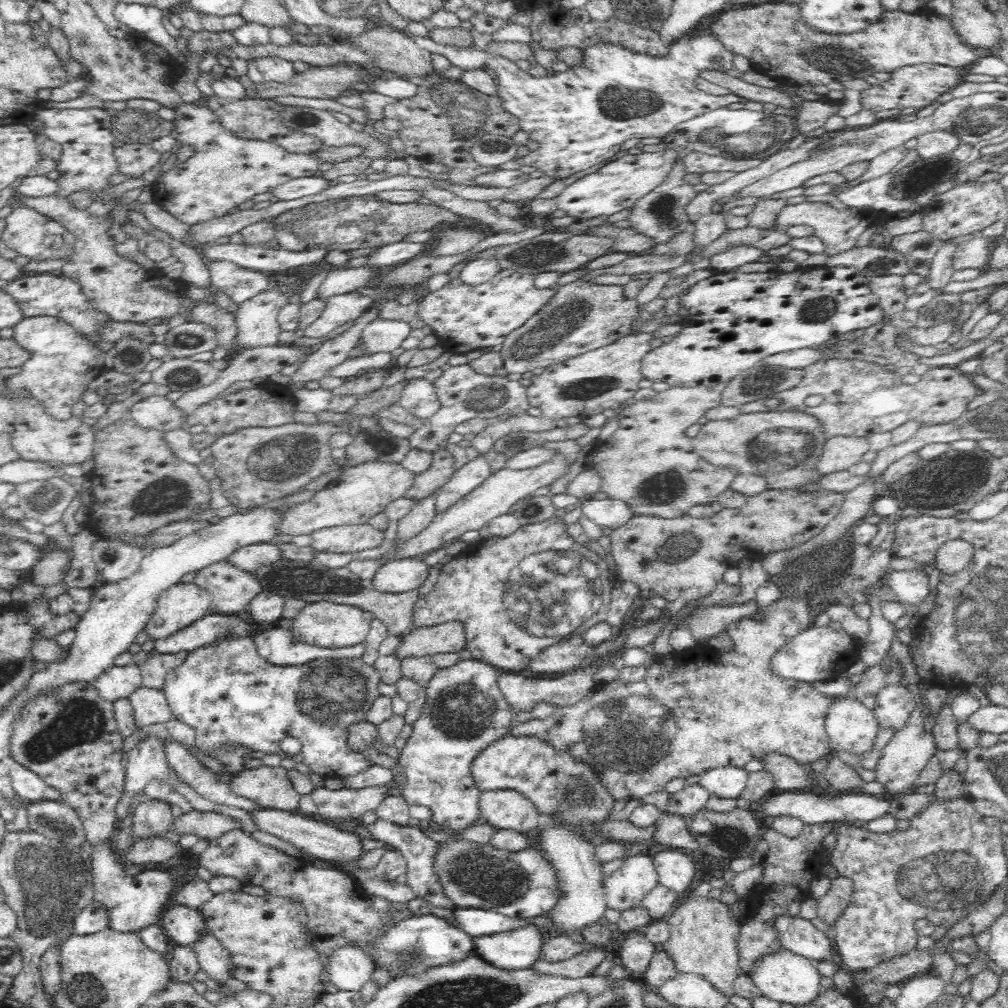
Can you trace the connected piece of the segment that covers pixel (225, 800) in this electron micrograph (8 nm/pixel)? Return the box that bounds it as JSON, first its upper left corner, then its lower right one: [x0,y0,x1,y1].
[163,742,260,811]

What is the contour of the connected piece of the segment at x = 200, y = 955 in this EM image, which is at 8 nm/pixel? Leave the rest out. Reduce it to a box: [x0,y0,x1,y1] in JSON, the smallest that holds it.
[192,932,232,989]

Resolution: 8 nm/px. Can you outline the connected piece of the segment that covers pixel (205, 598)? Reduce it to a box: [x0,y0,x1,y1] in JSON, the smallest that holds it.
[145,583,214,639]

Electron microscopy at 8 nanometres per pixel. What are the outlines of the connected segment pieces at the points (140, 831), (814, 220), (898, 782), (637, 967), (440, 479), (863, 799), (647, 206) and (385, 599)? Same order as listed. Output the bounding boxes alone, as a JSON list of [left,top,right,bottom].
[[132,800,174,840],[774,202,877,256],[876,706,937,796],[621,930,654,973],[403,449,454,500],[762,790,890,824],[627,156,697,245],[251,559,419,638]]

